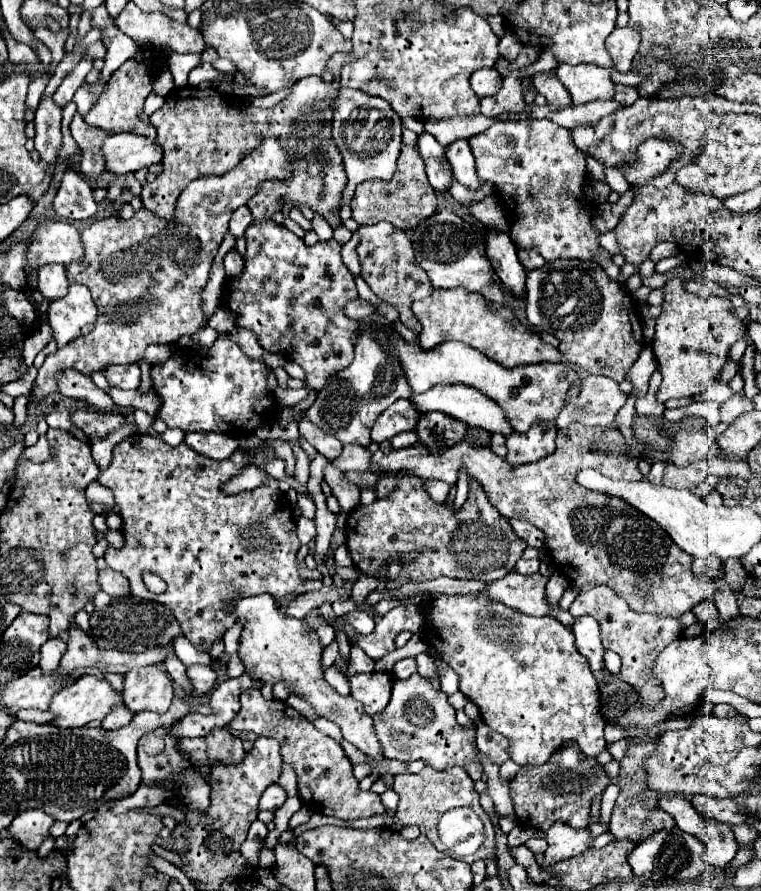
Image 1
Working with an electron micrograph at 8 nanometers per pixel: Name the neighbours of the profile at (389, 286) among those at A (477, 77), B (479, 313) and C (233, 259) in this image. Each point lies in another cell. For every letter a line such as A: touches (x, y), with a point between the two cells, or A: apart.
A: apart
B: touches (414, 313)
C: apart

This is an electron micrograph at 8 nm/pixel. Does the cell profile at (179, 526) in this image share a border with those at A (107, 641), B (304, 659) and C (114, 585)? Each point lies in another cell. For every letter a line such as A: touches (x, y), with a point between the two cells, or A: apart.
A: touches (162, 605)
B: touches (253, 595)
C: touches (122, 575)

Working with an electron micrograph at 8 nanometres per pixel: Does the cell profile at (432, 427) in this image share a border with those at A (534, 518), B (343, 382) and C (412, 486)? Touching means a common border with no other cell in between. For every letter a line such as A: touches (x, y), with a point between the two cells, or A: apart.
A: touches (439, 451)
B: apart
C: apart

